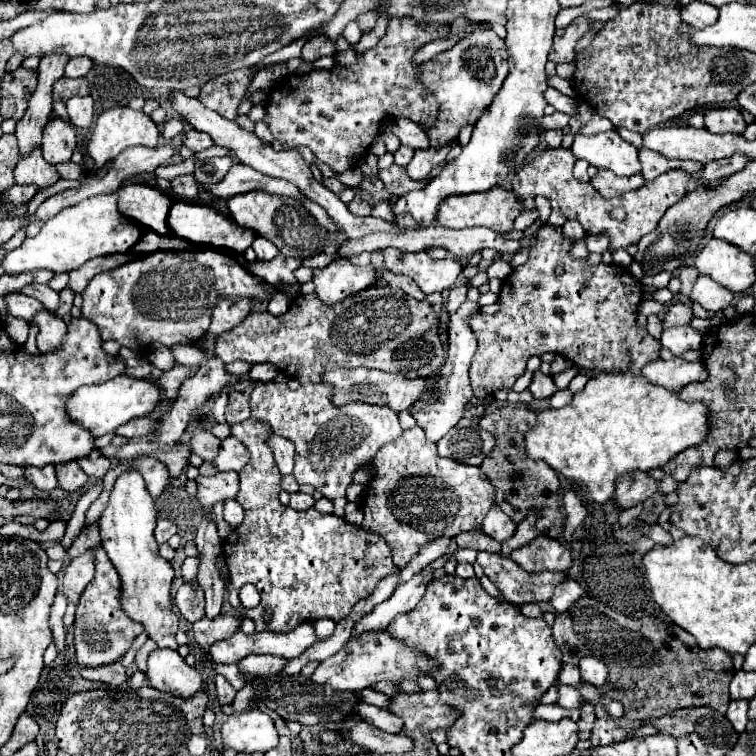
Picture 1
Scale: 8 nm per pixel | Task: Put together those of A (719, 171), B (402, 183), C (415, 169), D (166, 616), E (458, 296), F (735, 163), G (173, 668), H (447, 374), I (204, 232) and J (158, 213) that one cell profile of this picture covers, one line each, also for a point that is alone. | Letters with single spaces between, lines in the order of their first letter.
A F
B
C
D
E
G
H
I
J

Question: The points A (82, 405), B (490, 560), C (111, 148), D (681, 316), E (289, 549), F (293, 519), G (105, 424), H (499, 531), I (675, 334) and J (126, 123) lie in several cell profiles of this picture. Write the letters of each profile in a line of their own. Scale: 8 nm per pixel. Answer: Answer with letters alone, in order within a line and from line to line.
A G
B
C J
D
E F
H
I

